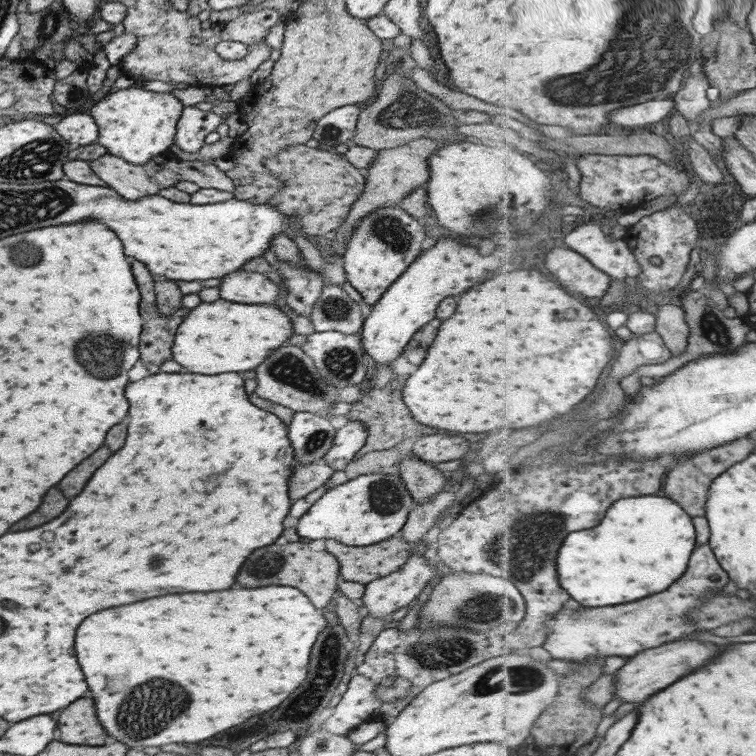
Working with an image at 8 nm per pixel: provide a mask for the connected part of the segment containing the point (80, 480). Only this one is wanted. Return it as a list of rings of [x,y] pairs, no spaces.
[[[101,446],[97,452],[87,456],[87,460],[77,464],[77,468],[73,468],[67,476],[63,476],[63,480],[57,484],[59,490],[63,492],[63,496],[73,498],[75,494],[79,494],[79,490],[85,486],[85,482],[93,474],[93,470],[99,468],[107,460],[107,456],[109,456],[109,450],[105,446]]]

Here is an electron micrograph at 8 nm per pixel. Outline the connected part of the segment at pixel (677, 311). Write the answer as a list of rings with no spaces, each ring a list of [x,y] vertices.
[[[662,303],[655,307],[656,331],[663,337],[673,356],[679,356],[687,350],[690,327],[683,307]]]

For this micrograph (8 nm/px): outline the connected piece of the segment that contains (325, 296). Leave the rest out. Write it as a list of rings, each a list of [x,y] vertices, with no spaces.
[[[331,283],[323,285],[308,318],[314,331],[351,334],[362,330],[363,316],[359,304],[349,298],[339,285]]]

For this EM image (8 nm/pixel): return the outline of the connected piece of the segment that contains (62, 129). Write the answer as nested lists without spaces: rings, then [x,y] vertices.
[[[77,112],[58,117],[54,129],[72,146],[91,144],[98,135],[97,125],[91,115]]]

